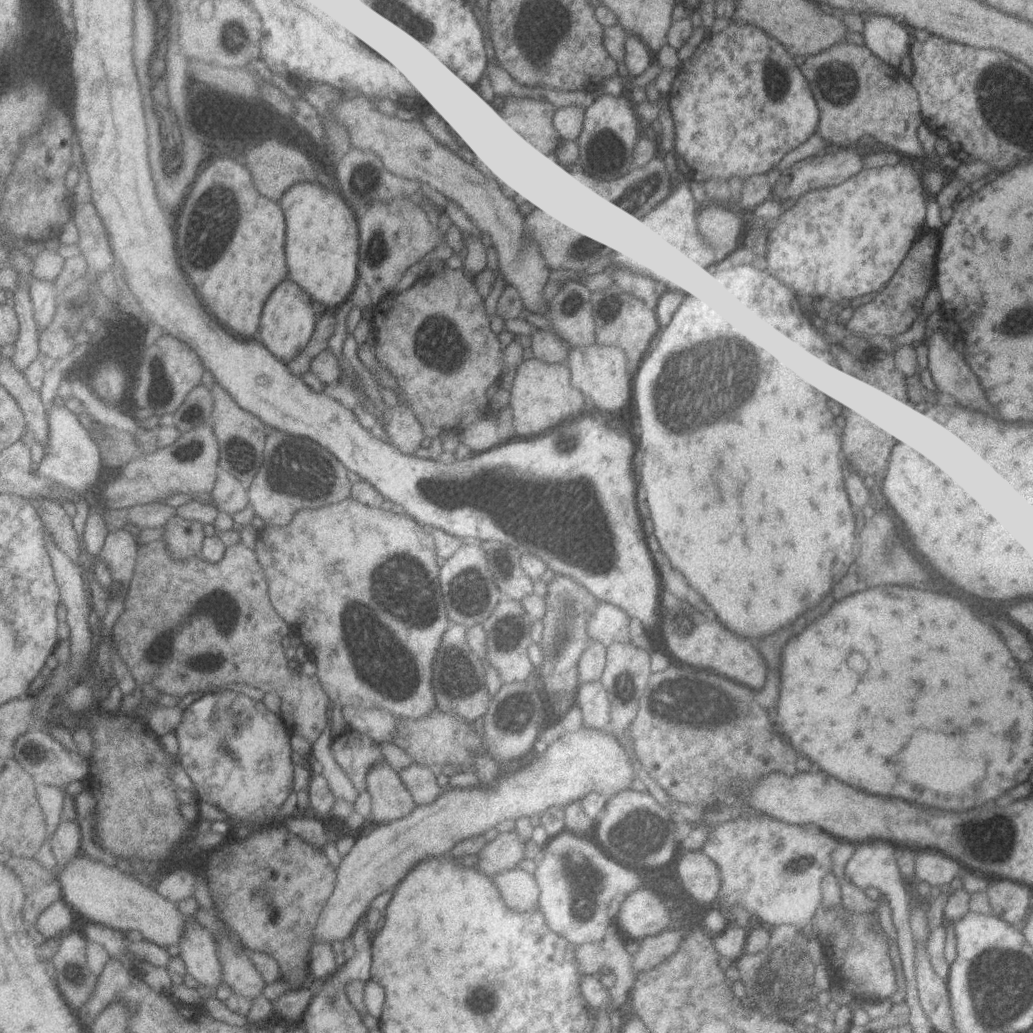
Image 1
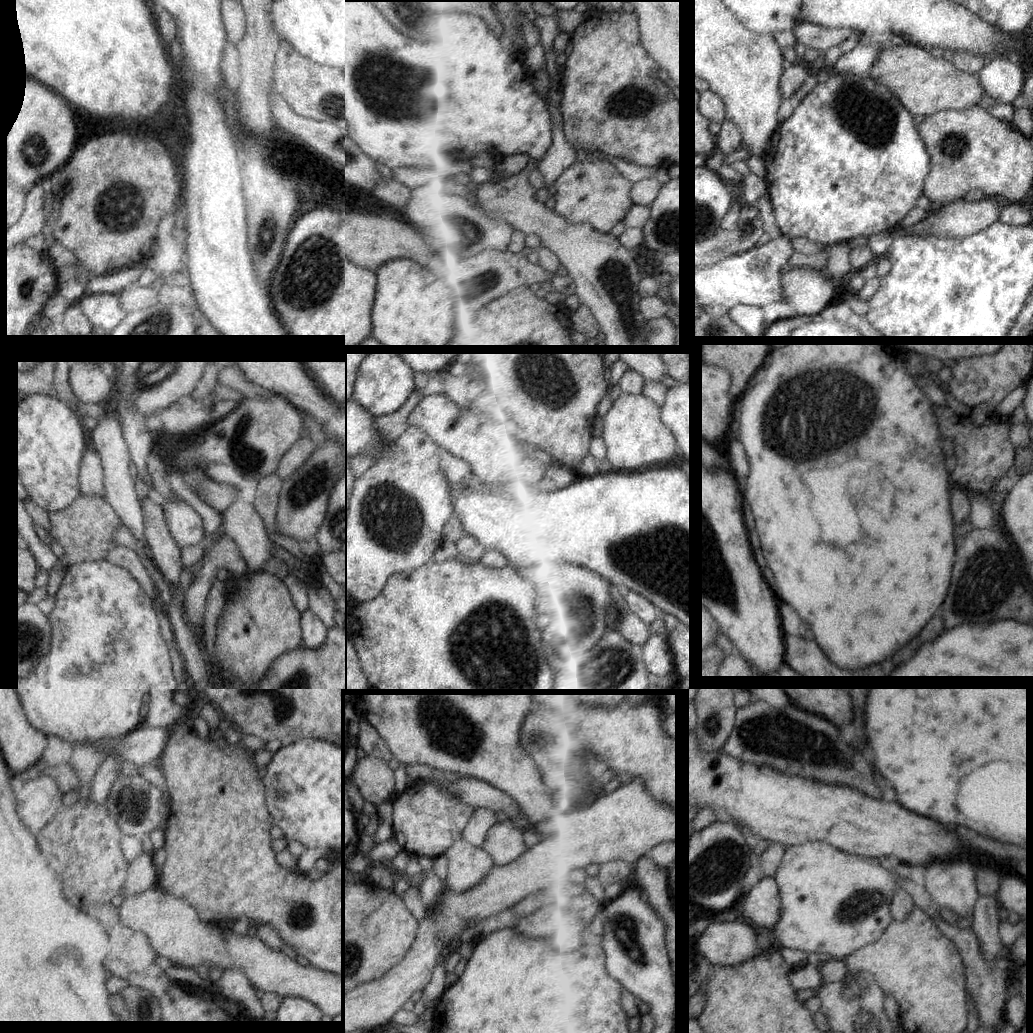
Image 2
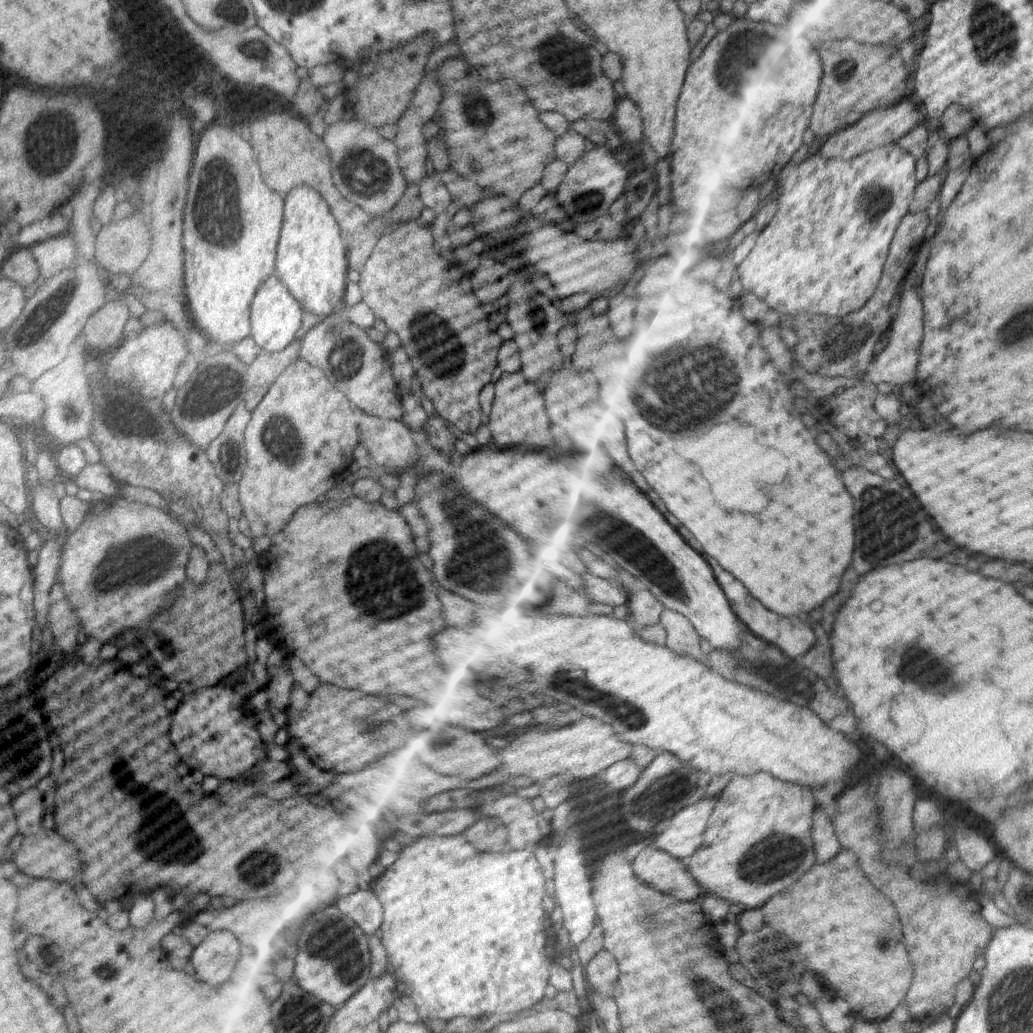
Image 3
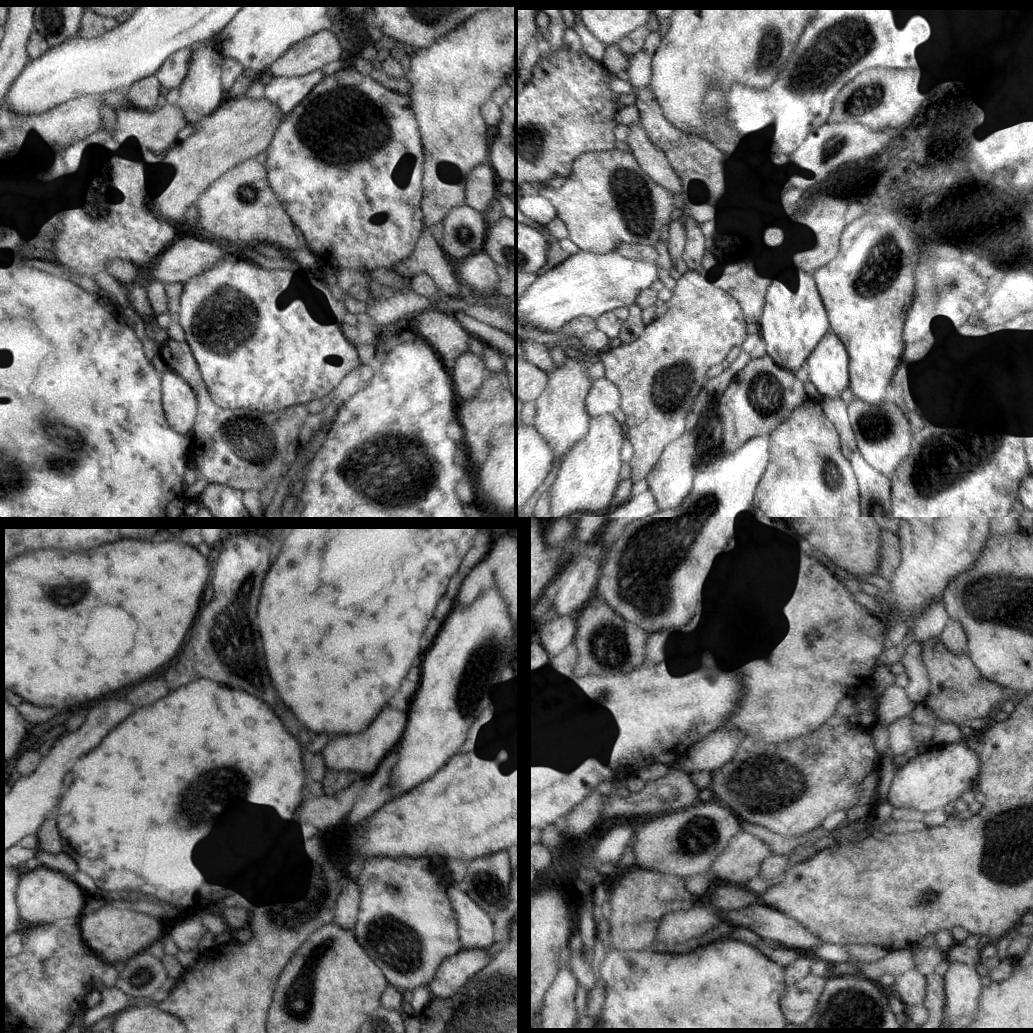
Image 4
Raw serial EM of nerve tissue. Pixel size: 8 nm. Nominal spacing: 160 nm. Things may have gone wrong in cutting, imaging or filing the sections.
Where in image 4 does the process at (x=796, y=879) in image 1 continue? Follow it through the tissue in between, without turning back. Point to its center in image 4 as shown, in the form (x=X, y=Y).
(x=407, y=922)

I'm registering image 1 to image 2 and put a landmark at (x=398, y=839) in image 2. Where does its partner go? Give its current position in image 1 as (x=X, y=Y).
(x=322, y=778)

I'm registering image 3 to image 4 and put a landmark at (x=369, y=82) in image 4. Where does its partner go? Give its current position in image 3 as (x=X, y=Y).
(x=714, y=27)

